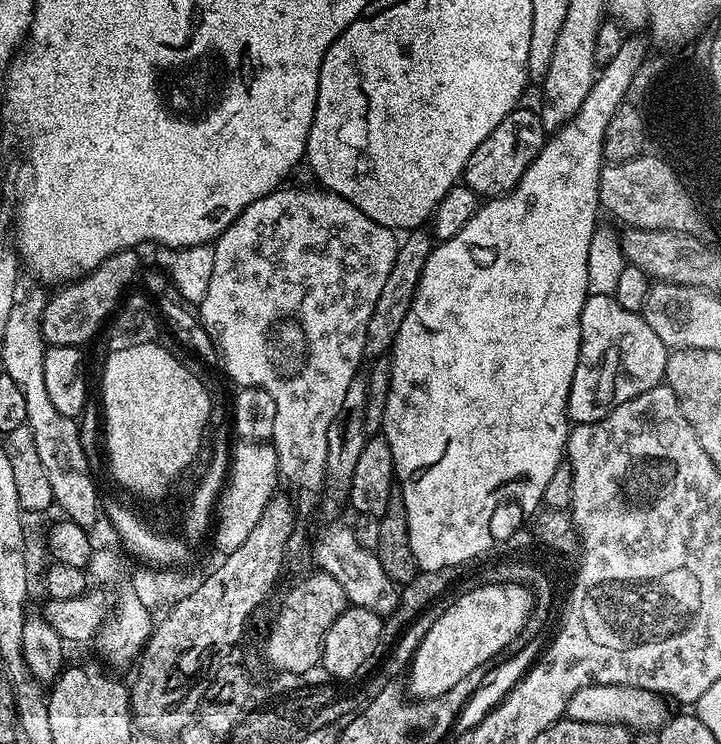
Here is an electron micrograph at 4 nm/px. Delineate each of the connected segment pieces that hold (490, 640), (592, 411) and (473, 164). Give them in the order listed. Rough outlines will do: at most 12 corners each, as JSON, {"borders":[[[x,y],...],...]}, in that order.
{"borders":[[[480,584],[453,599],[406,672],[417,701],[495,661],[531,591]],[[589,295],[572,424],[664,380],[670,349],[615,295]],[[517,106],[470,154],[477,197],[515,188],[542,150],[540,113]]]}

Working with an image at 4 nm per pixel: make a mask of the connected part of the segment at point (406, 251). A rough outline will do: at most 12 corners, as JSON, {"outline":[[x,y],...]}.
{"outline":[[428,230],[399,241],[366,326],[365,357],[391,353],[434,247]]}

